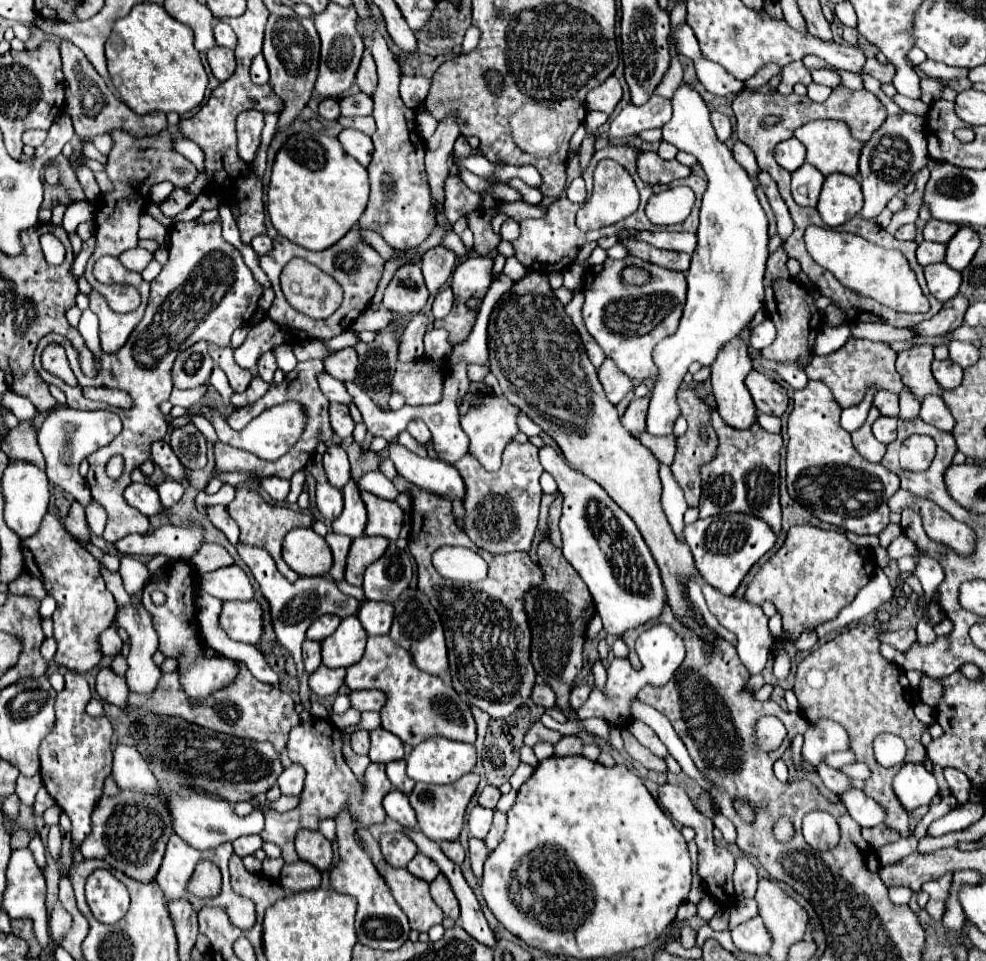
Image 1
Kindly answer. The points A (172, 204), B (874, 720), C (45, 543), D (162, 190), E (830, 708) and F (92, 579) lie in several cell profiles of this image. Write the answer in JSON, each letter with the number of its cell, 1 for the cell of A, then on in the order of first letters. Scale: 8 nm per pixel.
{"A":1,"B":2,"C":3,"D":4,"E":2,"F":3}

